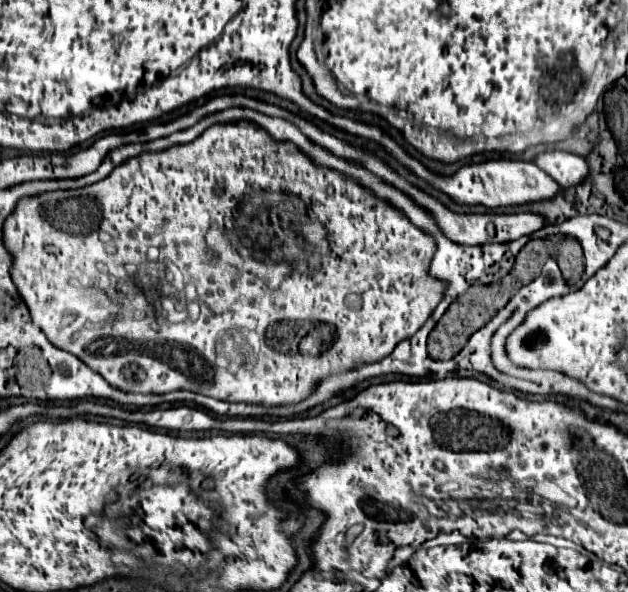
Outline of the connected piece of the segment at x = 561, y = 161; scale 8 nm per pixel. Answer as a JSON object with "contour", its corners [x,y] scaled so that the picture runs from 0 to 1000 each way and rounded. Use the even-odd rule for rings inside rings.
{"contour":[[[876,252],[860,258],[850,275],[895,316],[908,316],[908,309],[930,306],[933,292],[939,289],[930,265],[892,252]]]}

